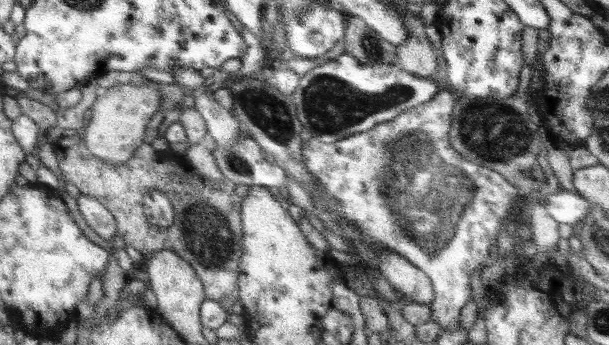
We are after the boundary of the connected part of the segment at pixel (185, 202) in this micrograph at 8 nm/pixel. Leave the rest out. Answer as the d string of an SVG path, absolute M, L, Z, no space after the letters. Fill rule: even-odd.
M81 132L73 136L65 136L59 138L54 143L54 152L58 160L60 173L65 177L63 181L72 183L79 189L81 194L91 196L113 216L117 222L117 235L122 237L127 245L131 245L141 253L149 253L149 251L174 251L179 257L182 257L199 276L204 287L205 297L221 302L222 305L231 312L238 306L238 279L239 279L239 259L243 253L243 230L241 230L241 201L242 198L235 194L236 183L224 178L221 180L221 186L213 184L213 180L209 180L197 169L191 165L186 165L183 153L178 153L175 148L165 151L157 151L150 144L141 144L131 160L125 164L113 166L112 164L99 160L91 151L85 147L83 135ZM151 192L162 192L169 197L175 211L174 222L166 228L160 228L150 223L144 213L144 196Z

